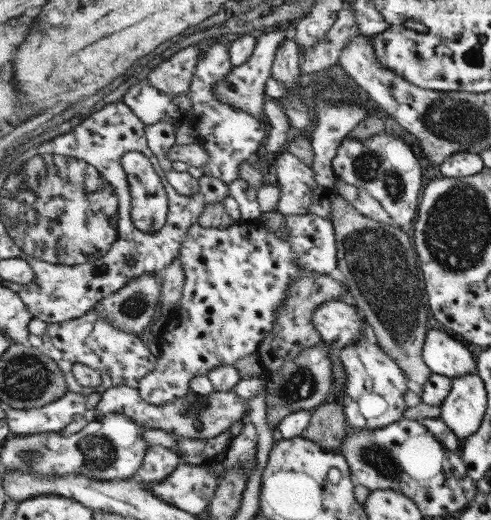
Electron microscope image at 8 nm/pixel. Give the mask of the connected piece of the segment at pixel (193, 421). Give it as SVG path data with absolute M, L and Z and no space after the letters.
M116 386L106 390L90 417L96 419L108 414L126 414L133 417L136 423L146 428L156 428L172 432L179 437L189 439L213 439L229 429L232 423L243 421L249 404L246 404L235 388L230 390L214 390L208 395L188 392L186 396L176 398L166 404L156 405L144 401L134 388Z

